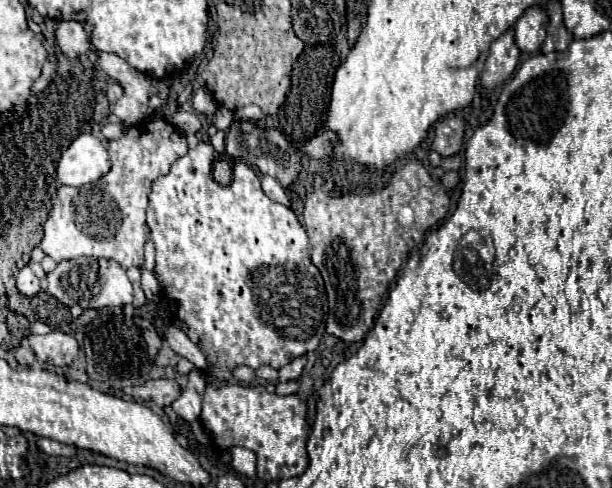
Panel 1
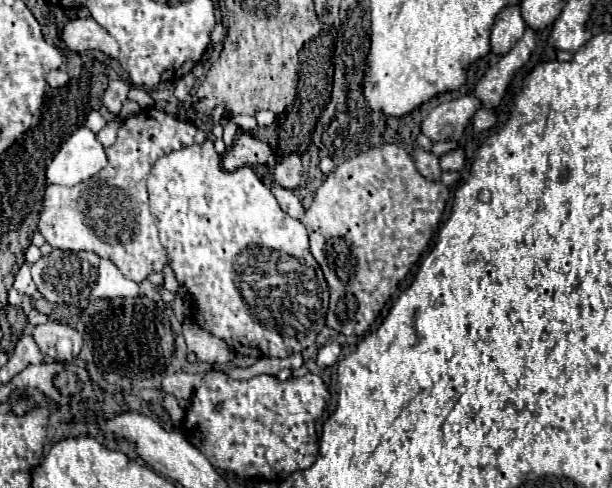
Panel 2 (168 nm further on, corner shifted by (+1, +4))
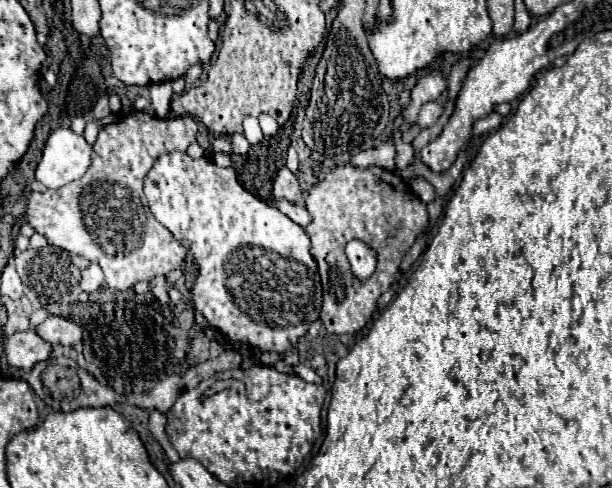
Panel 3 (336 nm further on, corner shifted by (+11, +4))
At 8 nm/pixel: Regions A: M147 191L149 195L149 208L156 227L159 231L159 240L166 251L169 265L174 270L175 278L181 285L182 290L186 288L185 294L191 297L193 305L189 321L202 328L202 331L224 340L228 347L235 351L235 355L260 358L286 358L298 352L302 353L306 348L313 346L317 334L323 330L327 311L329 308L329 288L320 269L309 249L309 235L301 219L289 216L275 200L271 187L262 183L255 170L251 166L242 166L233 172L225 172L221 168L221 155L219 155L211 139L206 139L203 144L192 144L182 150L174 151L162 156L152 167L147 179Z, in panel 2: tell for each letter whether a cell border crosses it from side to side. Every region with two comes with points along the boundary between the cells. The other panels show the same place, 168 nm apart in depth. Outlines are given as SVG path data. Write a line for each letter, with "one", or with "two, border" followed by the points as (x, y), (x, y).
A: one

